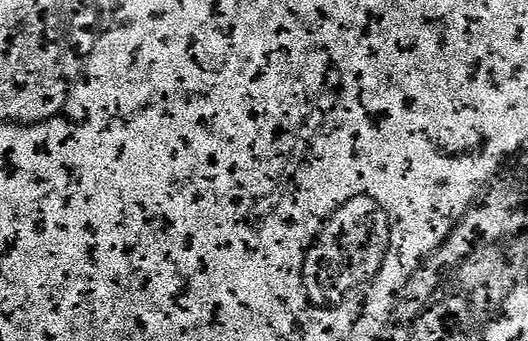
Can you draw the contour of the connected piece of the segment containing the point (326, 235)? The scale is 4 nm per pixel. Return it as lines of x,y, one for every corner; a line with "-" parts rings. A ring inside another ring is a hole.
368,195
346,201
346,205
342,205
332,214
332,218
320,231
320,236
316,238
316,242
304,258
304,288
308,294
308,300
315,307
340,306
349,295
359,291
380,272
380,266
384,263
389,245
390,221
388,214
378,205
378,201
374,201

